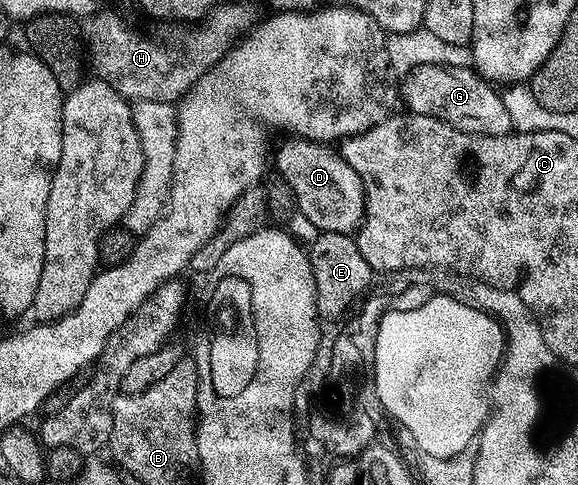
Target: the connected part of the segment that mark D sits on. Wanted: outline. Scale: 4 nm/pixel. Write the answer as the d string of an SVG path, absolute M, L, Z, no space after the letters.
M304 138L286 140L289 141L277 152L275 172L295 190L298 213L305 215L306 222L314 224L318 233L356 233L365 220L365 187L359 174L328 143Z

